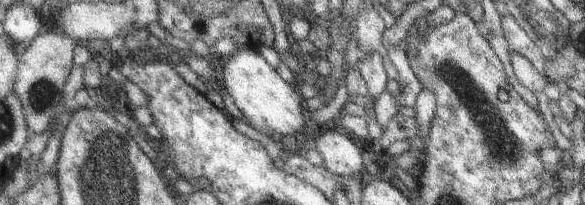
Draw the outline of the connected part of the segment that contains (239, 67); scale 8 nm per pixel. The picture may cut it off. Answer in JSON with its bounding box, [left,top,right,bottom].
[221,49,304,137]

